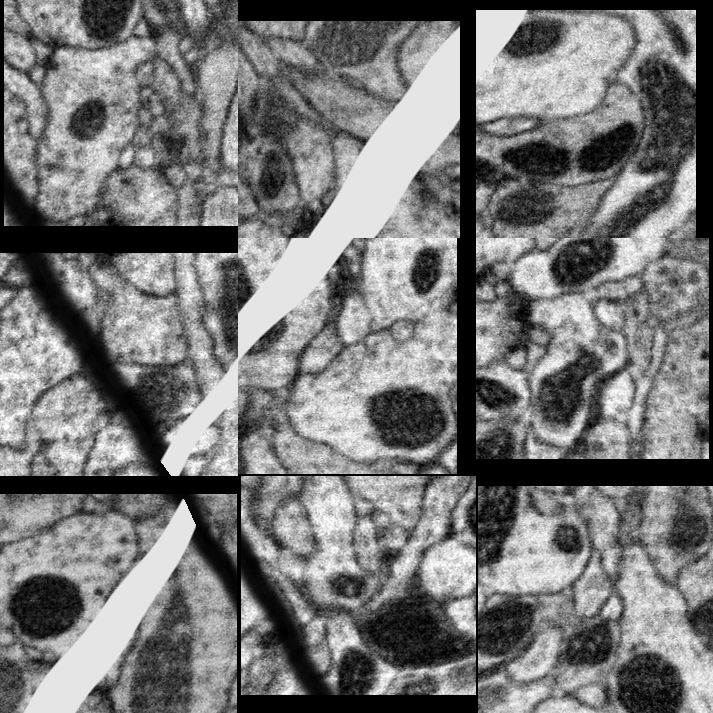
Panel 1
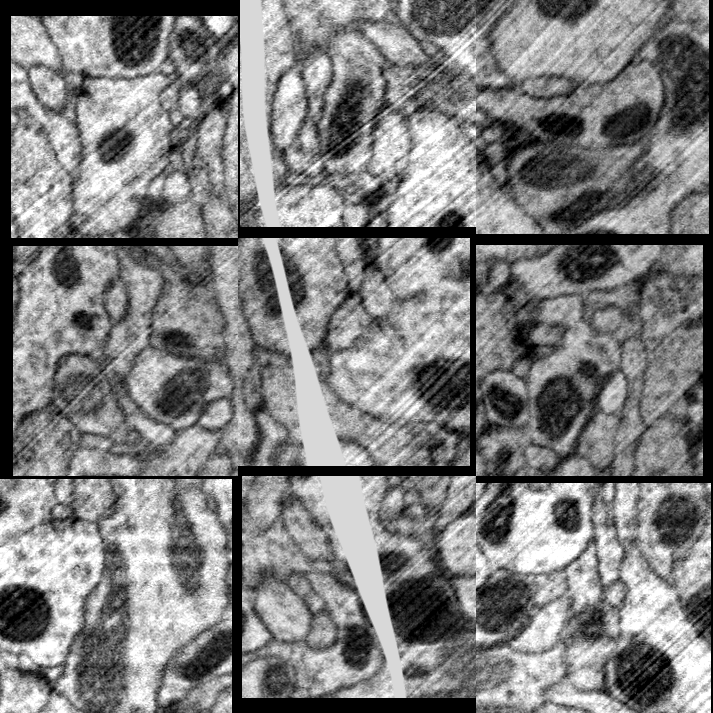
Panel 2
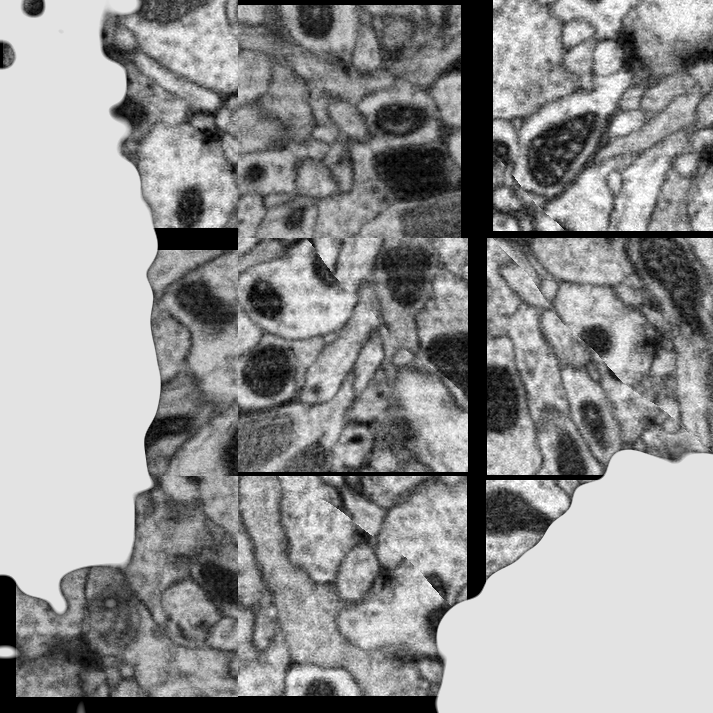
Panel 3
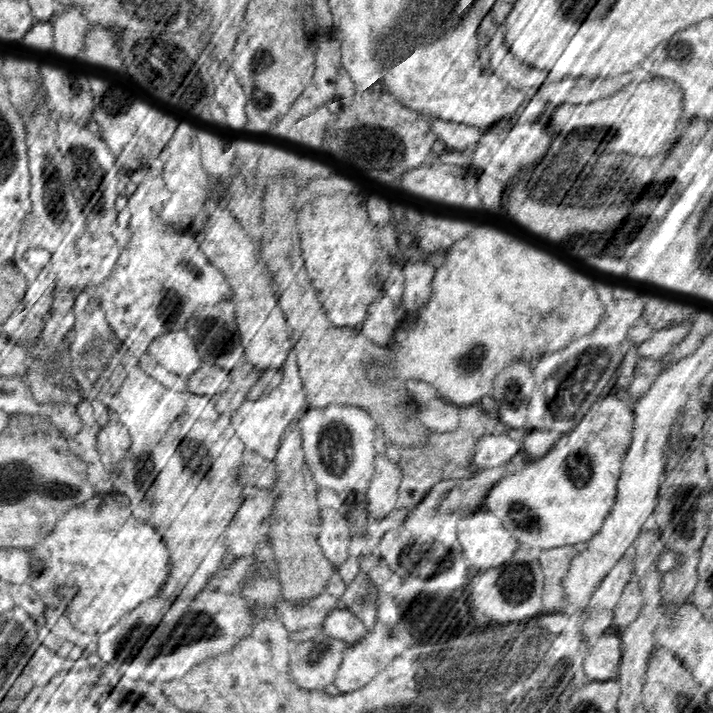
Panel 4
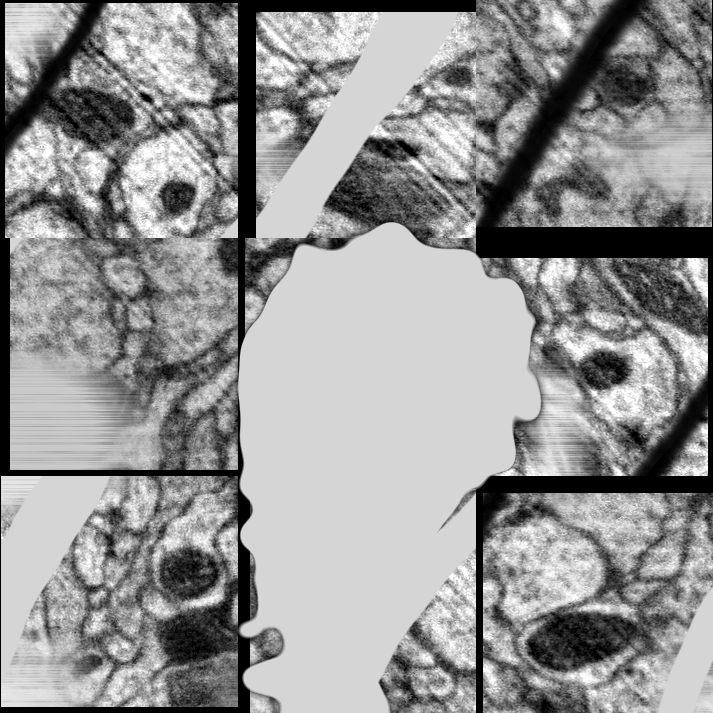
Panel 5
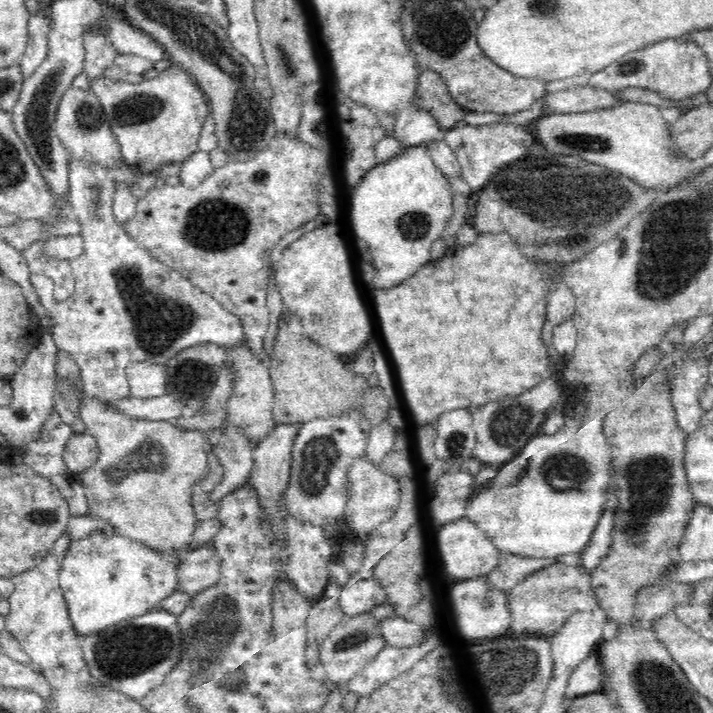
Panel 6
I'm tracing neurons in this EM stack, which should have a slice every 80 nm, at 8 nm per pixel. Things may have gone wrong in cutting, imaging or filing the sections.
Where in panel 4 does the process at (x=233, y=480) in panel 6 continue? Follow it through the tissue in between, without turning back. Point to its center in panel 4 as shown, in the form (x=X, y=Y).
(x=260, y=424)

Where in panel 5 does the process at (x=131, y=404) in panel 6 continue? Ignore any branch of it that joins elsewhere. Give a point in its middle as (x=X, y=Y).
(x=606, y=122)

